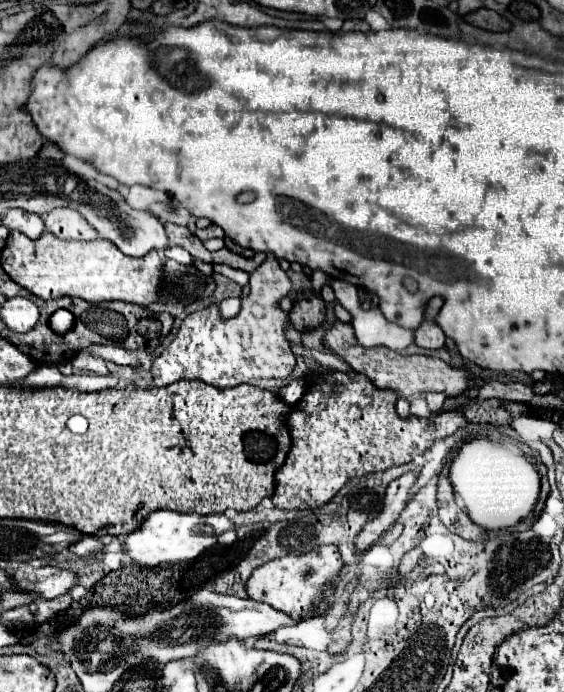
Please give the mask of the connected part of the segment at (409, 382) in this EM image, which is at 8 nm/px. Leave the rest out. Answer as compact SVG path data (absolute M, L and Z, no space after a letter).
M336 322L326 332L324 342L326 342L326 346L332 352L336 352L340 358L344 358L352 366L352 370L368 376L374 382L374 386L394 390L394 392L398 392L404 398L412 398L412 396L426 394L426 392L442 392L448 398L450 396L456 398L456 396L464 394L470 388L470 384L472 384L472 376L470 376L470 372L466 368L450 366L444 360L434 358L434 356L422 356L422 354L404 356L400 352L394 352L390 348L382 348L382 346L378 346L378 348L362 348L362 346L356 344L354 330L346 322Z

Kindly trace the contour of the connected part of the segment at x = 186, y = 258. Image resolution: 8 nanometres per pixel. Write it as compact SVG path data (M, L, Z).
M172 246L170 250L164 250L164 254L166 254L166 258L172 258L172 260L184 264L184 266L192 266L192 264L194 264L194 258L192 258L184 248Z

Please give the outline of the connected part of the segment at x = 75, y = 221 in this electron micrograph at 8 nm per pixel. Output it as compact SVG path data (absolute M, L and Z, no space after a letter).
M56 208L44 222L46 230L62 240L98 240L98 232L72 208Z

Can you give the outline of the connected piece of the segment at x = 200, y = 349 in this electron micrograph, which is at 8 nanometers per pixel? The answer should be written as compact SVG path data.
M268 256L250 274L250 296L242 298L242 310L234 318L222 318L218 304L210 304L184 318L174 342L154 360L156 386L178 380L200 380L214 388L232 388L250 378L288 378L292 374L292 344L286 336L288 314L278 302L292 288L290 278L274 256Z

